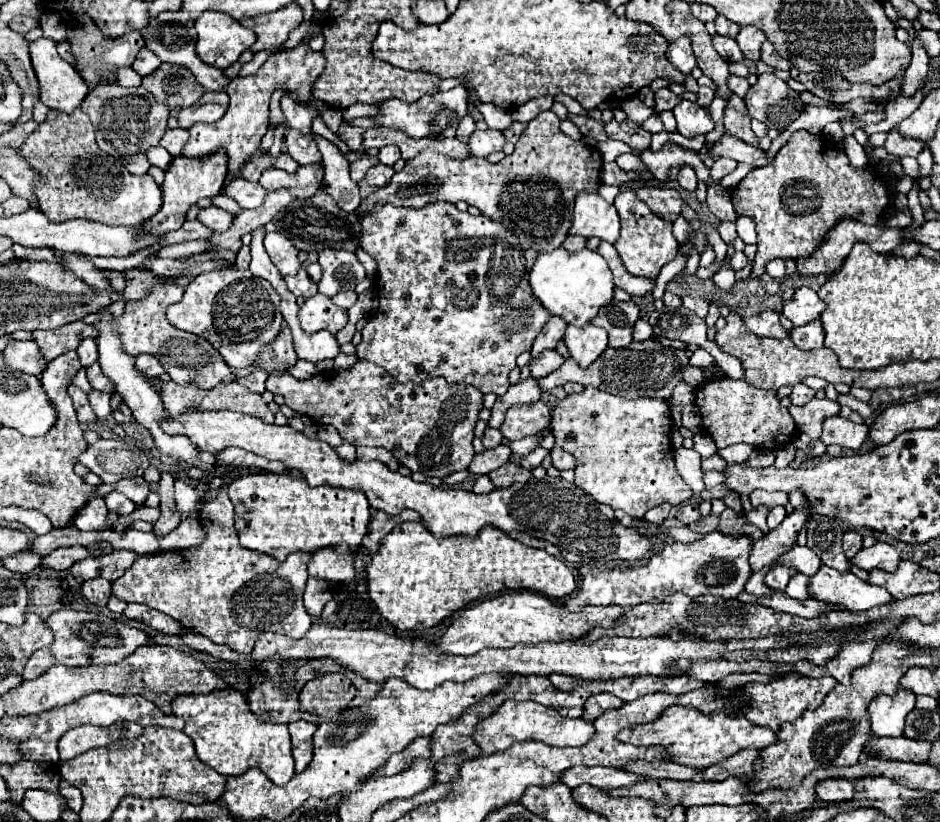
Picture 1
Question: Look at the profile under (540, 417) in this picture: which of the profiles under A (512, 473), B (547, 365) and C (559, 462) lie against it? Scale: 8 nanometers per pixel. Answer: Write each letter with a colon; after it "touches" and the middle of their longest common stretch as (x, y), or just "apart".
A: apart
B: apart
C: apart

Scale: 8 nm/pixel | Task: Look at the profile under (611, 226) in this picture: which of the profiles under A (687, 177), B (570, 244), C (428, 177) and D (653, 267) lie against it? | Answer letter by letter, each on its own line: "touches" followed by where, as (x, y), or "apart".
A: apart
B: touches (578, 235)
C: touches (574, 206)
D: touches (619, 221)

